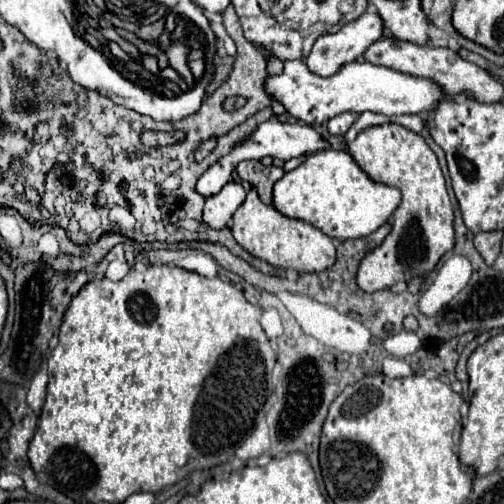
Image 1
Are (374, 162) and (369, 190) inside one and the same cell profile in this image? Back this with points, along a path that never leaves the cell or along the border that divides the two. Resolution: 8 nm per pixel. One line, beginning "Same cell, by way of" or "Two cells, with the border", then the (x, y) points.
Two cells, with the border (346, 150), (352, 155), (356, 164), (374, 182), (387, 184), (400, 190), (401, 202), (393, 213), (391, 220)

